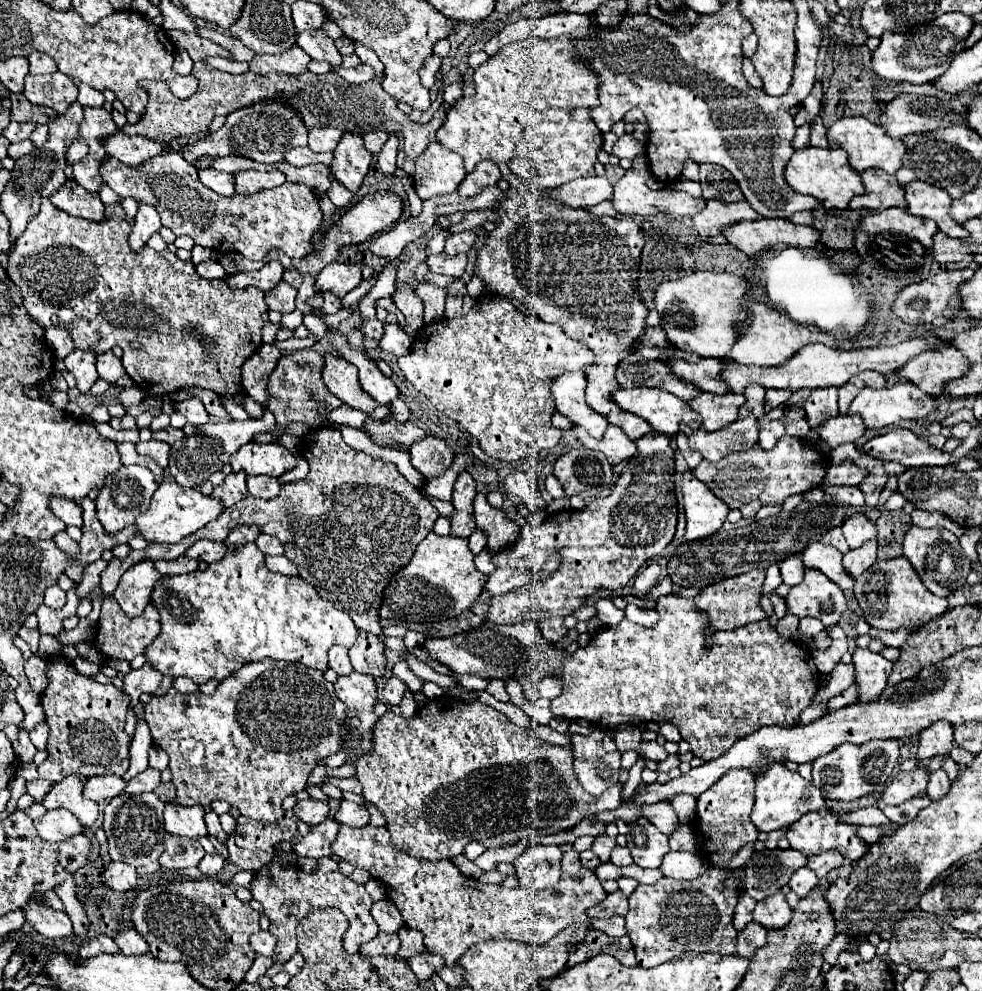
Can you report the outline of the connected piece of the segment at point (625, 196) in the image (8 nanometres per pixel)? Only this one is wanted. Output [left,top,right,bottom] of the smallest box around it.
[611,156,705,220]

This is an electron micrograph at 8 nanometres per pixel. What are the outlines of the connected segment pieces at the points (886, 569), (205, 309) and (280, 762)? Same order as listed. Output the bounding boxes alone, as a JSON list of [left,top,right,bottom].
[[855,556,947,632],[7,198,267,404],[145,660,345,824]]

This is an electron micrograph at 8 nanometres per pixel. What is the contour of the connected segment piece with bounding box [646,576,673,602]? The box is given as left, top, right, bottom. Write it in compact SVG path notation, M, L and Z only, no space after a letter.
M665 576L665 578L659 581L659 583L656 586L654 586L653 588L651 588L651 590L649 590L646 597L649 600L657 602L657 600L660 597L670 594L672 592L672 588L673 582L671 578L669 576Z

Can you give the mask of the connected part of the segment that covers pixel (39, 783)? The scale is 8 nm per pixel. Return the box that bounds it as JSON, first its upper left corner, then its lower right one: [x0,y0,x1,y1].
[27,778,53,804]

